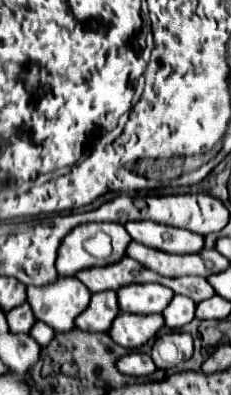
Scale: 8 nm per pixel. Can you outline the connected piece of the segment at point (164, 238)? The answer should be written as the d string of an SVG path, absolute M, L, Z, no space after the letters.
M127 222L125 224L127 232L131 238L139 244L145 244L155 250L171 252L171 254L187 254L187 252L199 252L205 246L203 236L183 230L183 228L173 228L173 226L163 226L155 222Z

